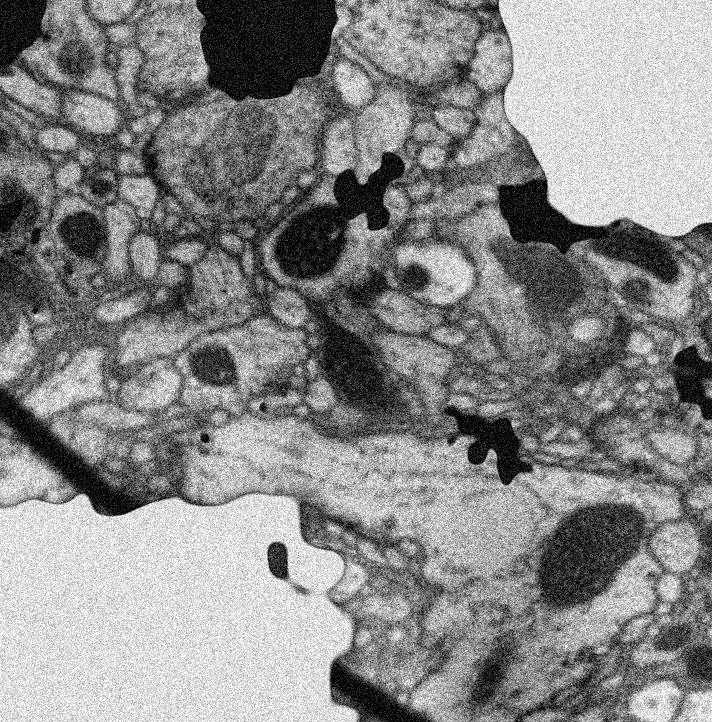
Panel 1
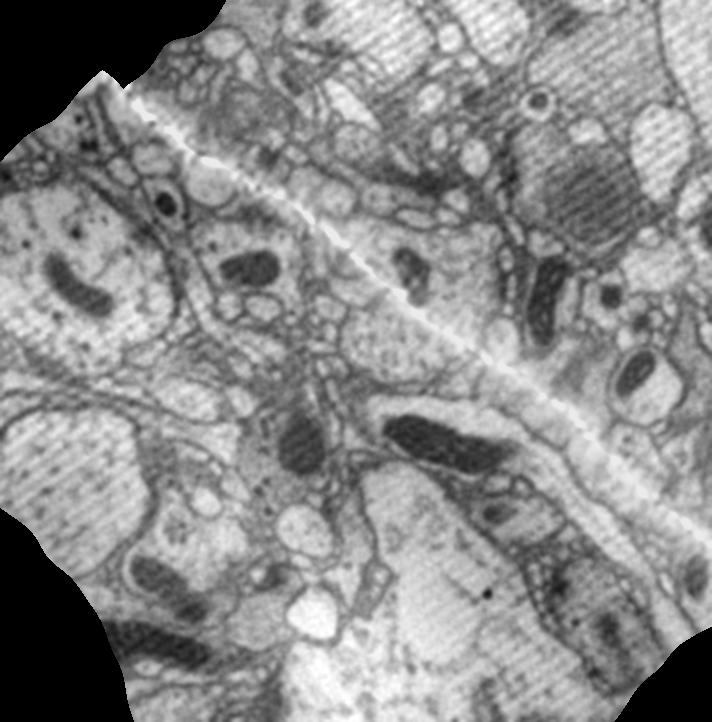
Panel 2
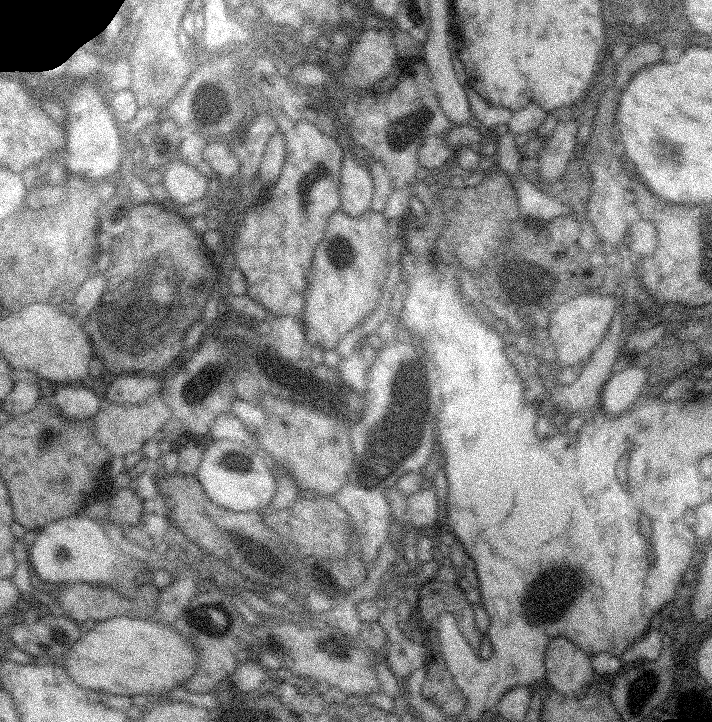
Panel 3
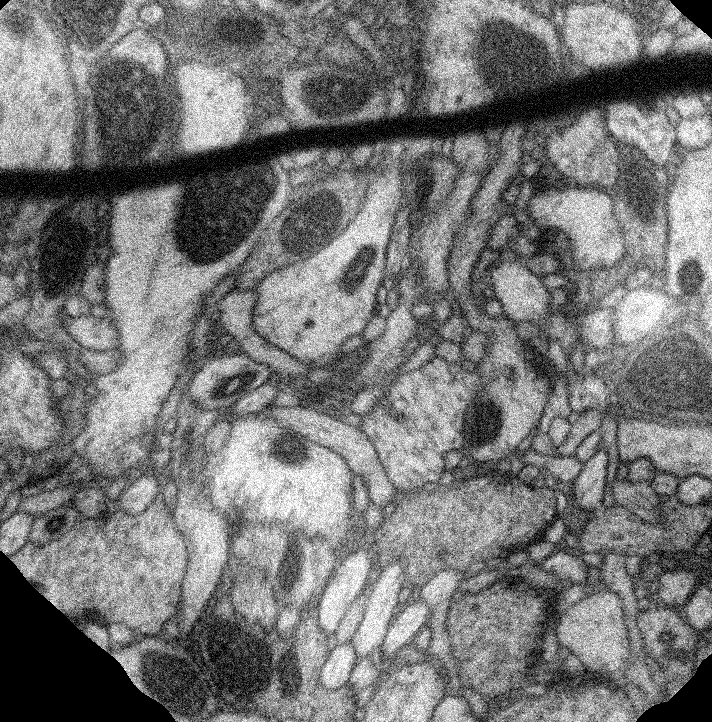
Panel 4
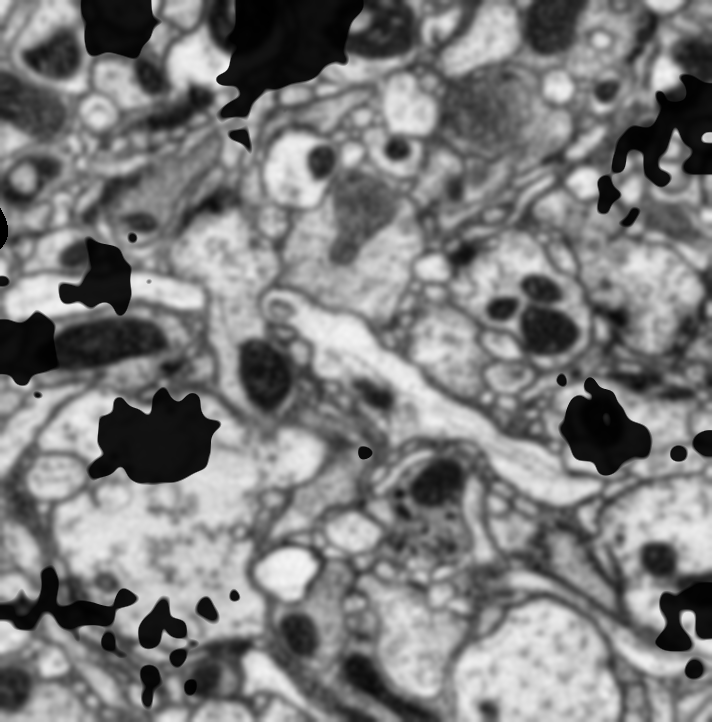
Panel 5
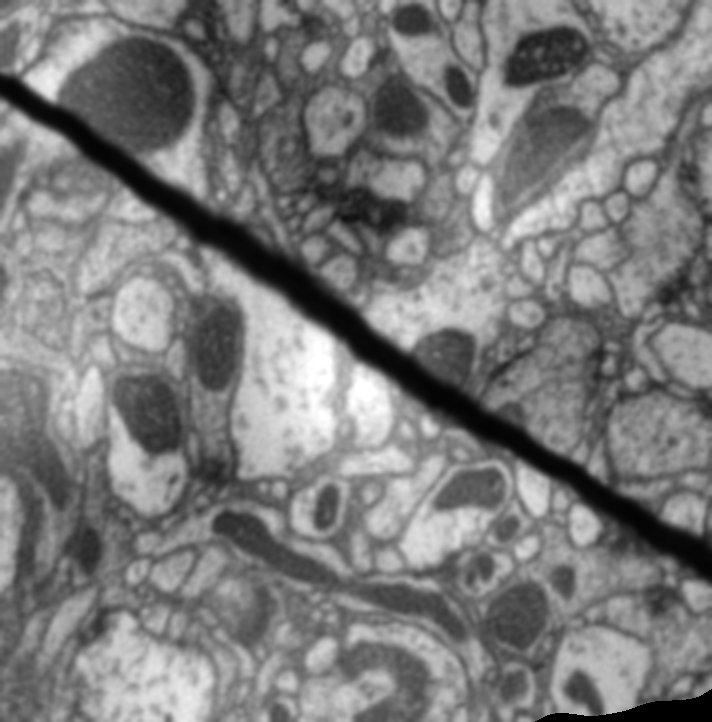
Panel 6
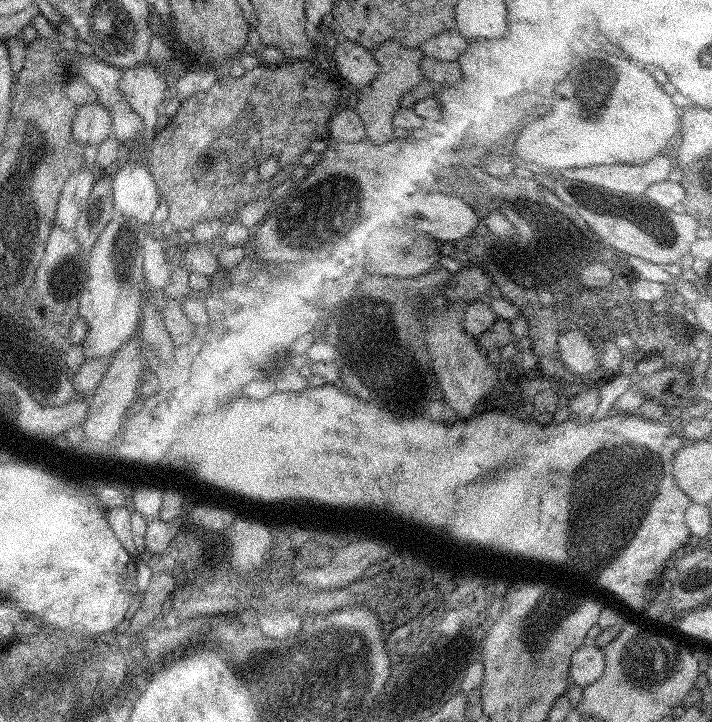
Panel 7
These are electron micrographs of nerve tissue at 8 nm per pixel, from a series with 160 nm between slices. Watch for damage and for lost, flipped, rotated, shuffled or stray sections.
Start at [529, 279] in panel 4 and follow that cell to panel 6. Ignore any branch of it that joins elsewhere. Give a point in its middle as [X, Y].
[407, 246]

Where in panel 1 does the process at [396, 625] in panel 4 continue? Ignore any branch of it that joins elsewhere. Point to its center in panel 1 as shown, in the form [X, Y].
[96, 115]

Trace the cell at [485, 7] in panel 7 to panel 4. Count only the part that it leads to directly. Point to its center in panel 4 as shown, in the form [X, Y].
[694, 489]

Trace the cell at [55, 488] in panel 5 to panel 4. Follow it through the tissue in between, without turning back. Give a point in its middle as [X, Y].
[606, 44]

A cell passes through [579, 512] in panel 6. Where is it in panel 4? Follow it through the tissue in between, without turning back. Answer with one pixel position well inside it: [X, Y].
[337, 668]

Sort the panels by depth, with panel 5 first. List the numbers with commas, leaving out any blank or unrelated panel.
5, 2, 3, 1, 7, 6, 4

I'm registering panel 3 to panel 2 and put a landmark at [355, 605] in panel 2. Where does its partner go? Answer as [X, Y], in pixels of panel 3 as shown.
[580, 420]

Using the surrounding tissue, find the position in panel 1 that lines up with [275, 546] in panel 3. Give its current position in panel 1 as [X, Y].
[520, 283]

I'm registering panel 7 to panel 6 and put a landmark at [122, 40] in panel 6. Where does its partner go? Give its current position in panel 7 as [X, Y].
[662, 486]

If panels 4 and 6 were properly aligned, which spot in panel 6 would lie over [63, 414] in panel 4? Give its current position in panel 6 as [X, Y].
[188, 671]

